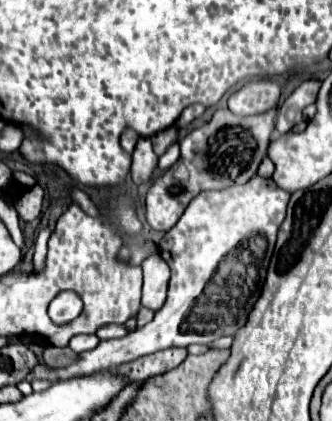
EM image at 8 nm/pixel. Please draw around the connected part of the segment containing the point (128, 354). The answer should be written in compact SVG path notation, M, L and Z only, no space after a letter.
M254 175L244 185L234 185L222 191L198 193L186 207L180 221L164 235L160 243L160 255L168 263L168 267L172 267L172 277L170 277L170 287L168 287L168 299L164 307L156 311L154 319L142 329L134 329L120 339L100 341L96 349L80 353L78 363L72 363L70 367L50 369L44 363L38 363L38 367L34 367L34 371L26 379L28 381L46 379L54 383L58 379L70 379L70 375L92 375L94 371L108 371L108 369L118 367L120 363L134 361L142 355L148 355L160 349L188 347L192 343L208 345L222 335L234 335L246 323L248 313L252 311L256 299L260 297L260 289L266 279L266 267L268 267L268 261L270 261L270 255L276 243L276 233L286 217L288 199L290 199L288 191L282 191L274 183L274 179L266 179L260 175Z

